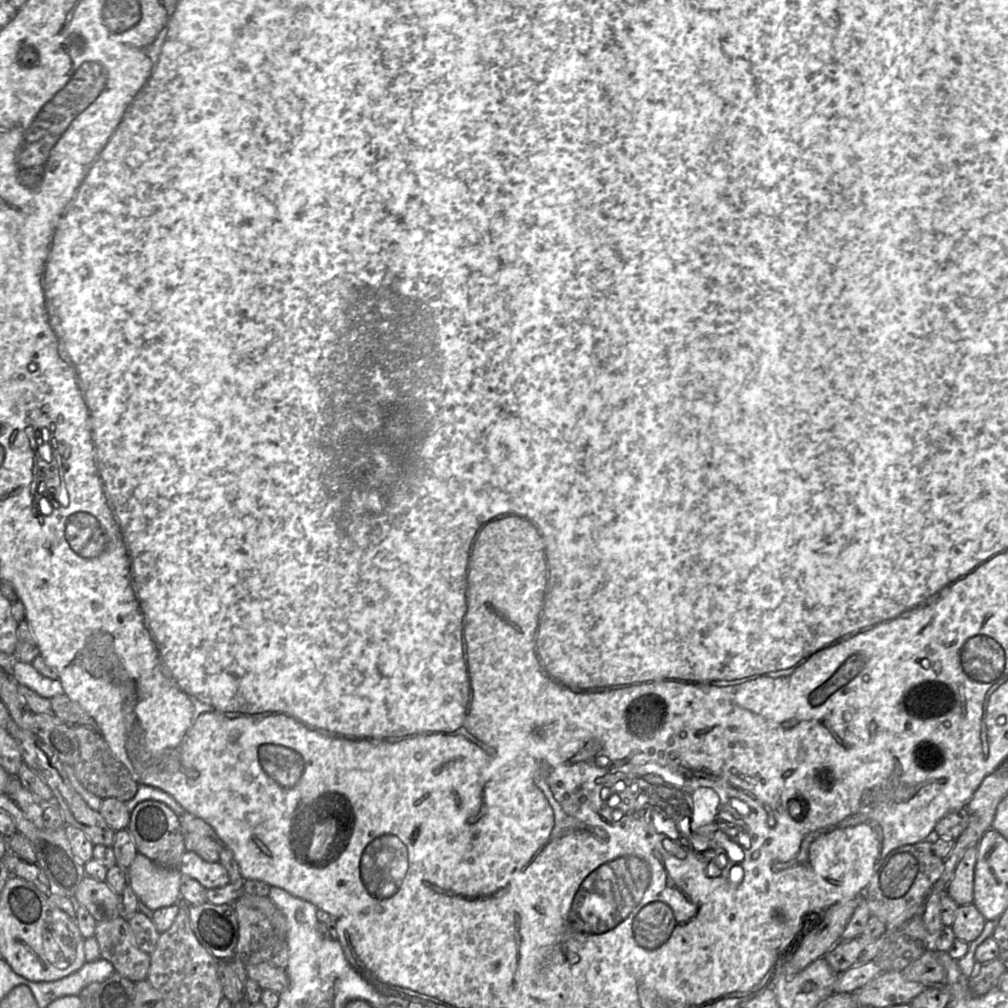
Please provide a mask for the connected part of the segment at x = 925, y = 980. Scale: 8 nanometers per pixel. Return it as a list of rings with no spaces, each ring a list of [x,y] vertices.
[[[936,949],[926,950],[901,972],[908,980],[920,982],[927,987],[946,984],[946,970],[937,957]]]

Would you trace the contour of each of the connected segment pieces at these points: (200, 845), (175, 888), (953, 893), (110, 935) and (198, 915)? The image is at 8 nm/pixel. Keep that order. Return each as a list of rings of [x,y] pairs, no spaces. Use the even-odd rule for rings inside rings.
[[[188,812],[179,816],[179,822],[186,851],[198,854],[206,862],[219,862],[224,845],[214,829]]]
[[[137,853],[127,869],[127,876],[138,900],[152,911],[181,901],[181,873],[177,868],[158,865]]]
[[[977,846],[966,849],[957,864],[954,875],[946,888],[946,894],[958,905],[973,903],[974,871],[977,861]]]
[[[122,915],[96,924],[100,958],[109,961],[121,976],[136,983],[145,980],[150,969],[150,955],[141,951],[128,920]]]
[[[209,902],[189,907],[192,930],[201,945],[218,961],[235,956],[238,942],[238,920],[234,904]]]

